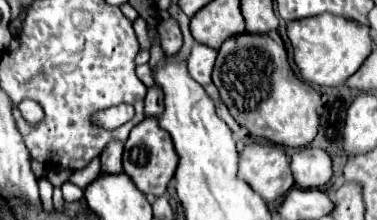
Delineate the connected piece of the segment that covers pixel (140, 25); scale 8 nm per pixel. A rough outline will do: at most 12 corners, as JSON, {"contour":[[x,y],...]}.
{"contour":[[138,18],[134,30],[140,47],[149,50],[151,47],[147,34],[146,21]]}

